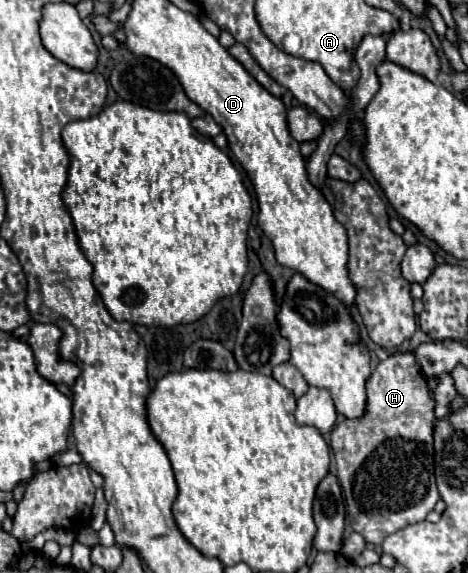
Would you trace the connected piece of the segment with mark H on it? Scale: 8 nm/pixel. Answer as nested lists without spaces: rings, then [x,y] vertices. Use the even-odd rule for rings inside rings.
[[[411,352],[391,354],[387,360],[379,362],[367,380],[367,412],[359,418],[347,418],[335,424],[331,432],[331,450],[337,462],[337,478],[343,488],[351,528],[359,532],[367,544],[379,546],[385,536],[409,524],[423,522],[439,500],[433,476],[433,410],[435,400],[415,356]]]

